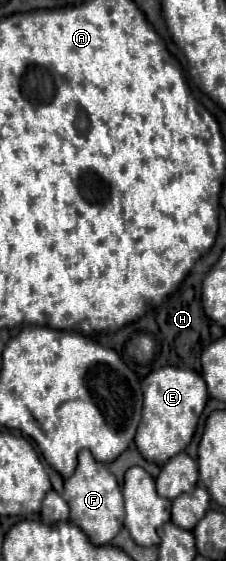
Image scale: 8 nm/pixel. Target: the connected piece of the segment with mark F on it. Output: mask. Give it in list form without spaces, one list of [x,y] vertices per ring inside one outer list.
[[[80,451],[78,467],[72,477],[64,481],[64,501],[70,507],[70,521],[76,523],[96,545],[110,543],[124,523],[124,499],[116,477],[108,467],[92,457],[90,451]]]

